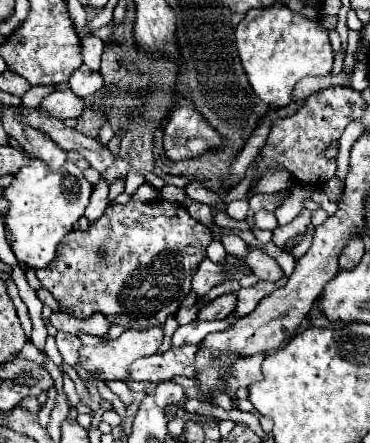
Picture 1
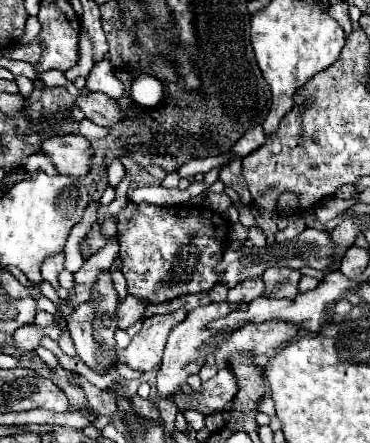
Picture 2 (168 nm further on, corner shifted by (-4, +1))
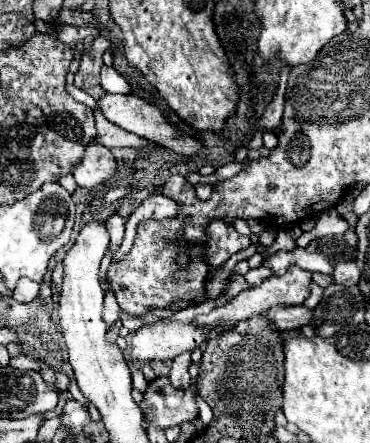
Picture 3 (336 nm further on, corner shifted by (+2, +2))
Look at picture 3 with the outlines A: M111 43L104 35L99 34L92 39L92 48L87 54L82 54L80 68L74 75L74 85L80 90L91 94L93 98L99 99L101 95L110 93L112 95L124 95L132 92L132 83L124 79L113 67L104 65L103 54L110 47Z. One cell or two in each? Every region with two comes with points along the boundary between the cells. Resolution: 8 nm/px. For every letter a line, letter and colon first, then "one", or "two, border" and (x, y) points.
A: two, border (103, 64), (100, 67), (99, 84), (107, 92)

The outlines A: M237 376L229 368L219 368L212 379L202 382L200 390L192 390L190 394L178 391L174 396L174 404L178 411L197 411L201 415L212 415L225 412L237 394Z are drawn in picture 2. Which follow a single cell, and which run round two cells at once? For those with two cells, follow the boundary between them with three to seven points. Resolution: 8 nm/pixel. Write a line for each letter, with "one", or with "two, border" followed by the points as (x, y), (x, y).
A: one

